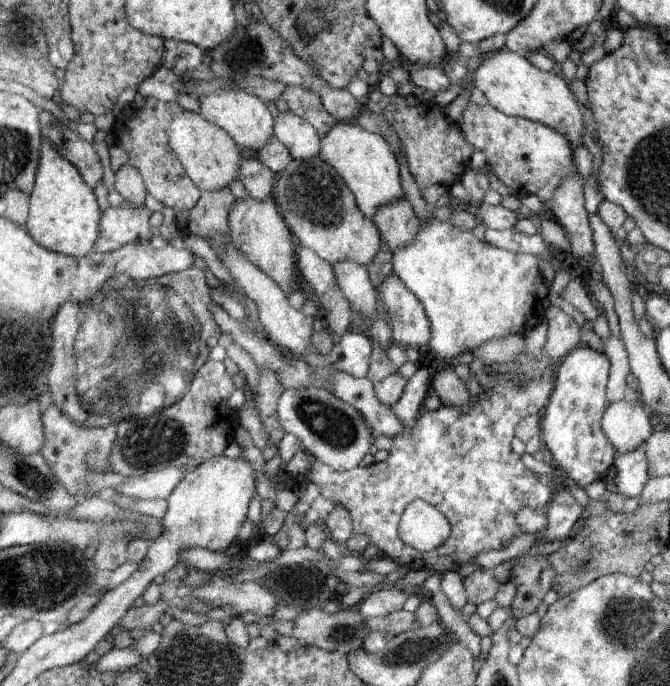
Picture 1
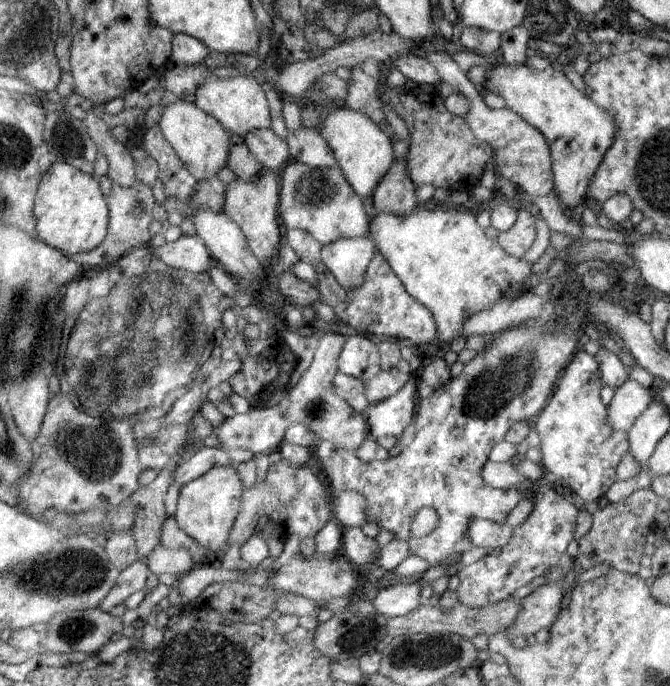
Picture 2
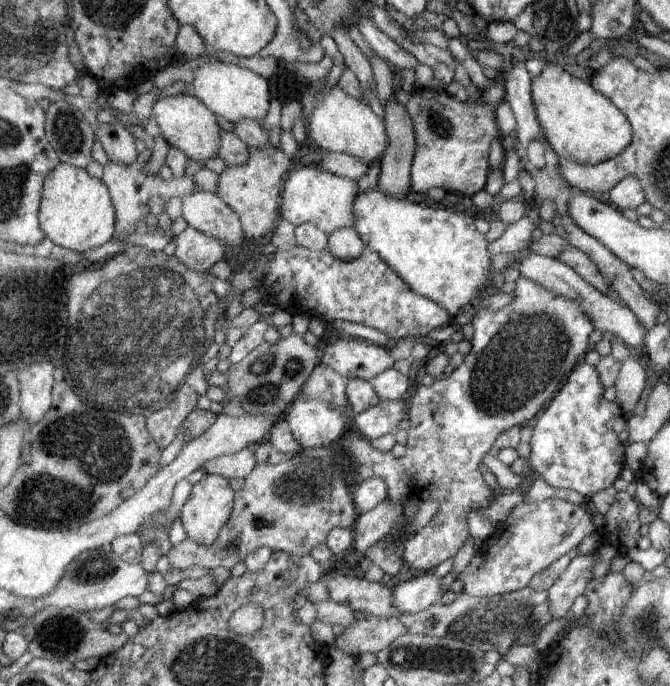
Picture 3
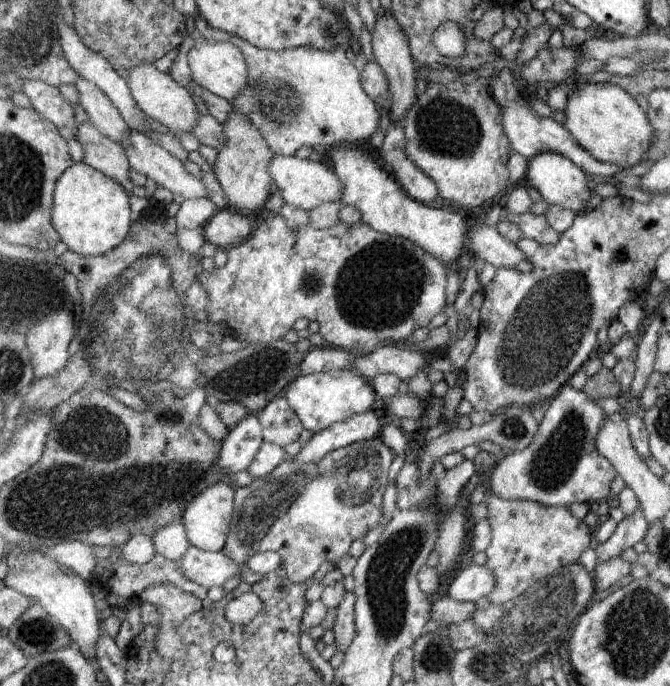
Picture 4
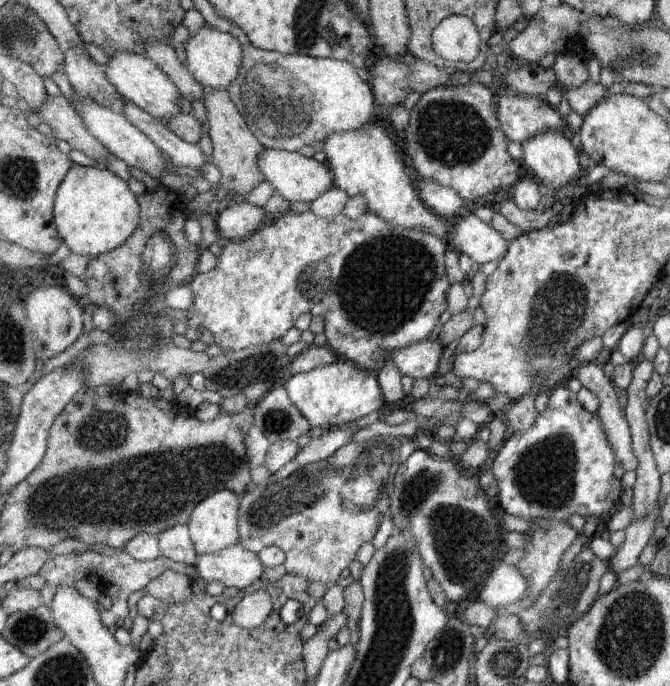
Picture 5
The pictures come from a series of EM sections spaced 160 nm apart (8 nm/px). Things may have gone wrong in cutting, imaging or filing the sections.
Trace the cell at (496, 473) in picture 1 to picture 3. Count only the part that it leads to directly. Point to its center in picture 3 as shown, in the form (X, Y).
(518, 356)

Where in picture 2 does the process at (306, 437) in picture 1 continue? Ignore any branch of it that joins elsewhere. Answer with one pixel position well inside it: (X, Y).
(313, 402)

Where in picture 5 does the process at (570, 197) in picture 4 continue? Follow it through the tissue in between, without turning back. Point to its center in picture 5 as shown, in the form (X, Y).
(551, 156)

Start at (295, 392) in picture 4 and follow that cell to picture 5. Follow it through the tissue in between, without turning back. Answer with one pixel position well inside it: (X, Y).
(339, 394)

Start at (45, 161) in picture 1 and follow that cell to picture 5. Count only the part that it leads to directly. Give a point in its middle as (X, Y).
(95, 212)

